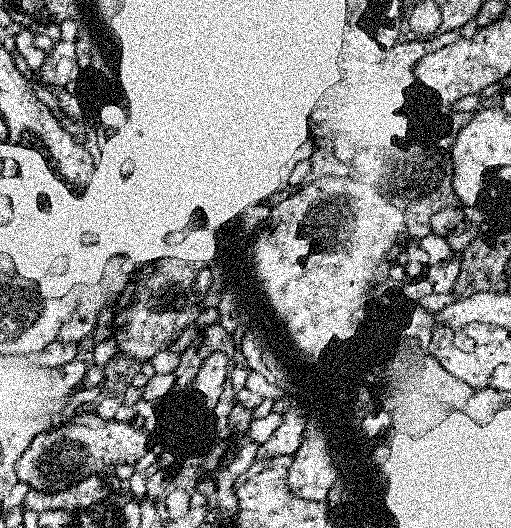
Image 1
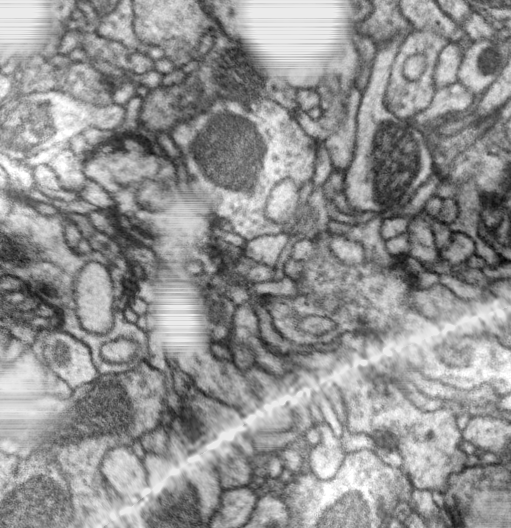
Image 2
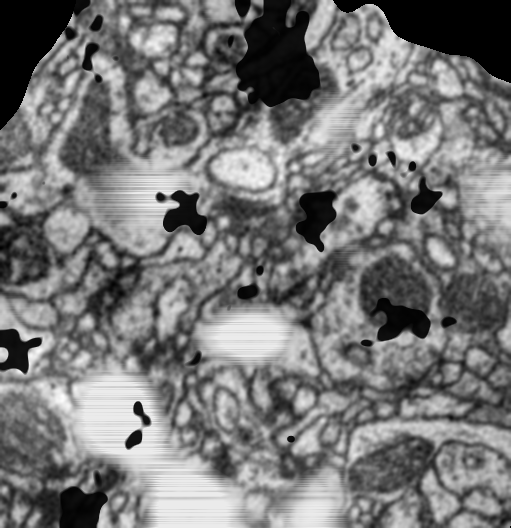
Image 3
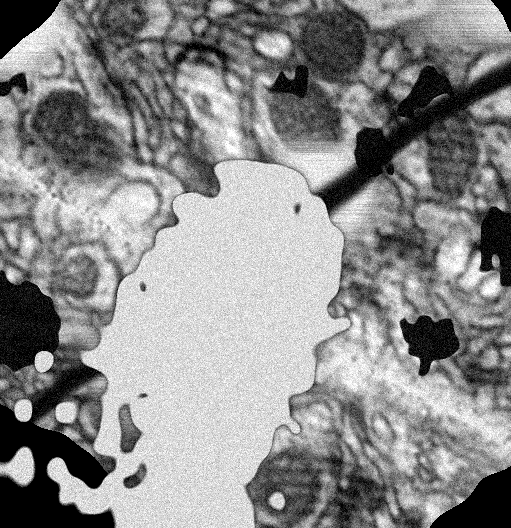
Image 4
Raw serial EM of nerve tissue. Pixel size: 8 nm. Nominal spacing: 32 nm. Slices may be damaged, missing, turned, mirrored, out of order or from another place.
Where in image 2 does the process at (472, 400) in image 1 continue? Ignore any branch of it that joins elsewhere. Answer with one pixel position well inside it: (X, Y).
(480, 65)

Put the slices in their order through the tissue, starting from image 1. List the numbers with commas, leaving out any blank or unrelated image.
1, 4, 3, 2

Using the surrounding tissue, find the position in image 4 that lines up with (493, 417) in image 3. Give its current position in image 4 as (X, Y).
(462, 64)

